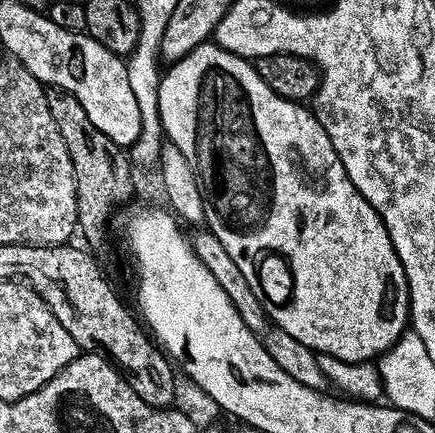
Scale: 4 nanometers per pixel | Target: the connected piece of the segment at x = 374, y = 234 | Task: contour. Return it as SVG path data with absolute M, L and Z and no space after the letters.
M214 42L197 45L191 53L172 63L167 70L162 73L159 82L160 125L166 139L175 144L177 150L185 154L185 158L189 158L189 166L196 175L197 190L200 191L204 203L206 231L216 236L238 269L245 274L245 280L249 282L253 294L267 312L268 321L285 330L286 334L291 334L297 342L311 348L316 354L341 358L345 362L371 362L388 352L409 328L411 291L405 278L405 266L401 266L401 258L397 258L397 250L385 222L353 186L341 158L337 158L337 150L333 150L333 142L329 142L329 134L325 134L314 111L302 103L281 98L264 82L261 74L257 74L252 61L233 54Z

